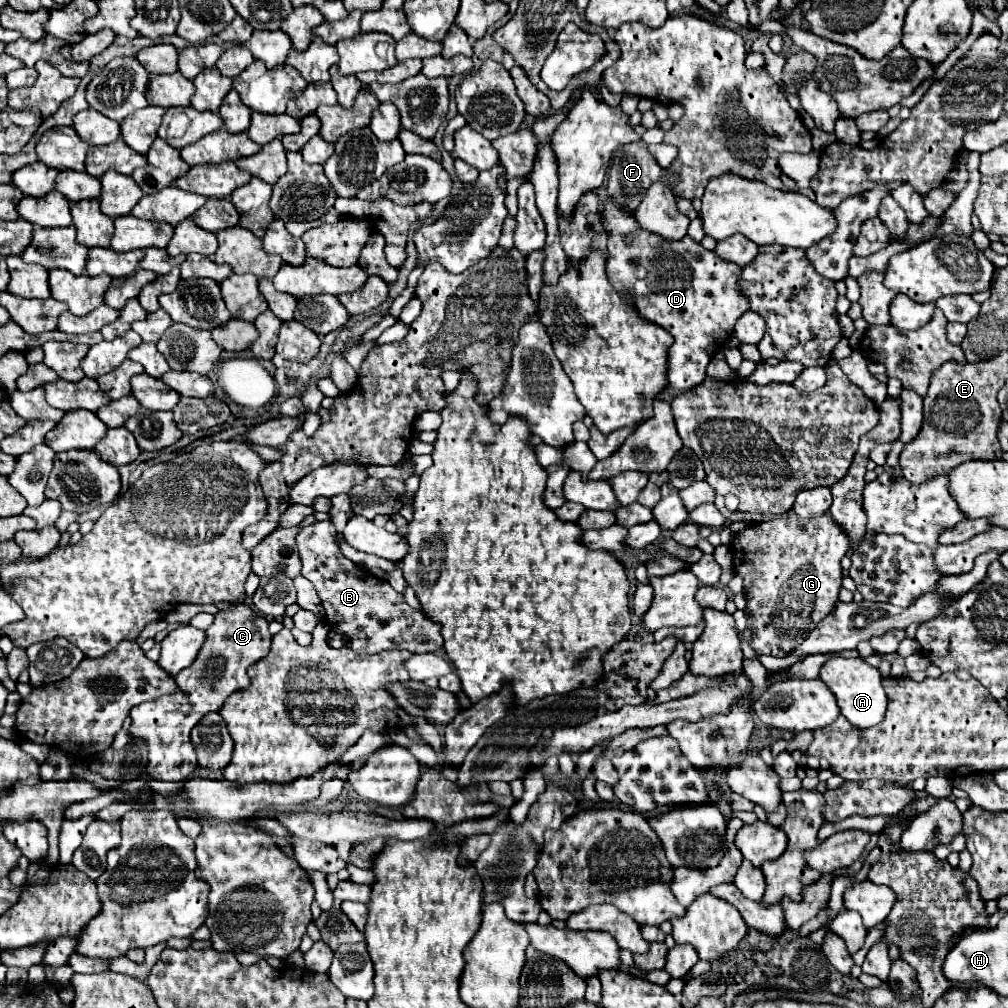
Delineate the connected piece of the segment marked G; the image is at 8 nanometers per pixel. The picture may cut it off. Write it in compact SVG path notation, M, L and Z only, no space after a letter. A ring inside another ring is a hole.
M792 511L734 533L732 571L744 581L744 613L752 615L754 631L750 647L758 655L786 657L834 609L842 587L840 559L850 547L850 539L828 513L802 521Z

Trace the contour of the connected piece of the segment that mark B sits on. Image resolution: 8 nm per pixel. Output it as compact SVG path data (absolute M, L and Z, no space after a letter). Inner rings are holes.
M332 521L302 527L296 535L302 575L314 583L330 629L344 635L348 647L358 655L374 655L384 649L406 649L416 655L438 651L442 647L440 625L432 623L422 611L412 609L388 581L346 559L340 553L336 535Z

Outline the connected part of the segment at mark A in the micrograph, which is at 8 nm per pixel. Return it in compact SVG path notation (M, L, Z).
M832 657L828 659L820 673L818 679L834 693L838 707L842 711L842 715L858 729L866 729L866 727L874 727L884 719L886 713L886 693L882 687L882 677L878 673L878 669L870 667L866 661L858 659L844 659L844 657Z

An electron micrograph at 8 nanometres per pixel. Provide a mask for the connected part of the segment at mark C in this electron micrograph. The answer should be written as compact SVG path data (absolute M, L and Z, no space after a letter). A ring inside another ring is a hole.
M238 601L228 609L214 615L214 623L206 629L206 641L198 651L196 661L182 669L174 677L176 693L158 697L136 705L130 711L132 725L130 735L142 739L148 745L148 765L146 771L152 779L158 781L188 781L194 777L198 767L194 745L190 741L190 729L210 711L220 711L224 701L240 691L250 687L250 677L246 669L266 657L270 649L272 635L268 633L268 621L258 615L250 605Z

